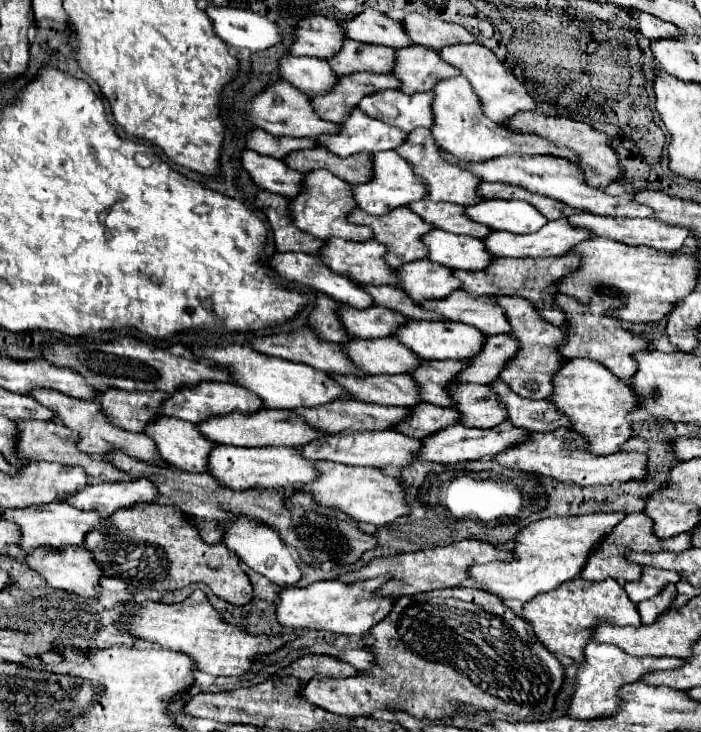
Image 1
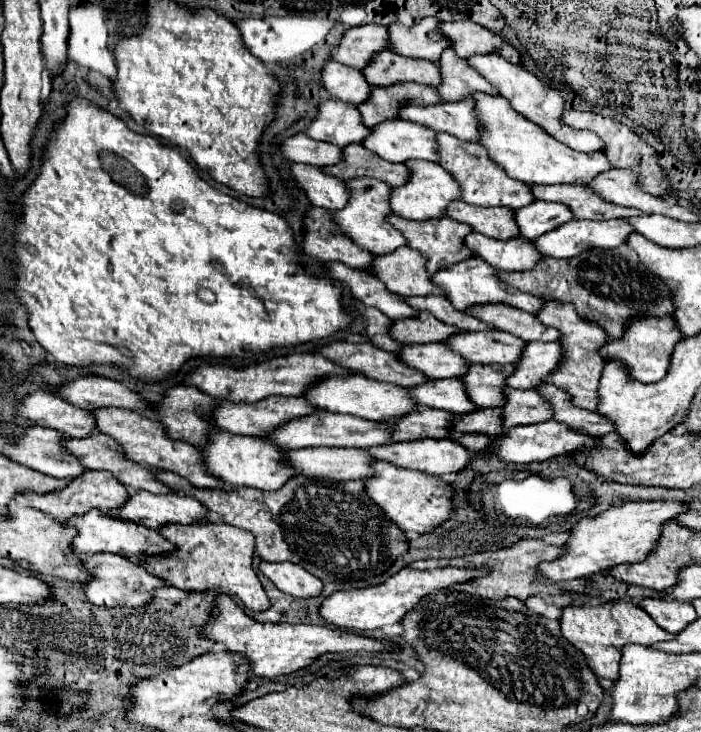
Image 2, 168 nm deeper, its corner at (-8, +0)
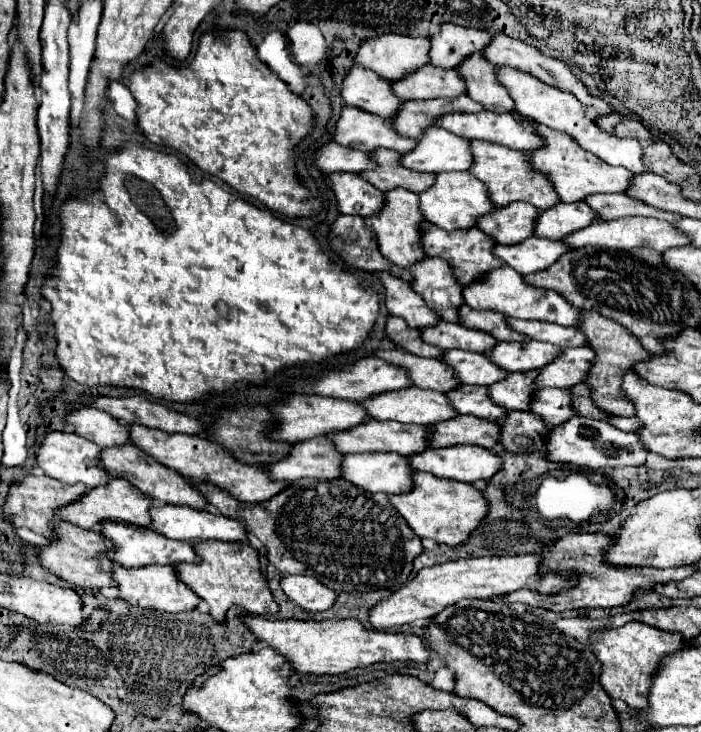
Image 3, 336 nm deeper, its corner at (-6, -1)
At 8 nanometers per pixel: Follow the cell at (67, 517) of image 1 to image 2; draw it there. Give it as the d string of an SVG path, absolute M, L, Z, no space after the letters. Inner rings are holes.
M99 509L89 511L87 515L81 517L73 517L71 525L77 527L79 535L73 541L73 551L79 555L95 555L95 553L117 553L129 559L145 559L149 555L163 555L163 553L171 553L177 547L167 541L161 533L149 529L149 527L141 527L139 523L129 523L125 519L117 519L111 517Z

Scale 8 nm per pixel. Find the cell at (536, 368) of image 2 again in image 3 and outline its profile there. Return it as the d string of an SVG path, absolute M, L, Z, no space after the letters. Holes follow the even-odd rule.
M587 346L563 348L553 362L545 364L535 378L535 388L571 388L583 382L593 352Z

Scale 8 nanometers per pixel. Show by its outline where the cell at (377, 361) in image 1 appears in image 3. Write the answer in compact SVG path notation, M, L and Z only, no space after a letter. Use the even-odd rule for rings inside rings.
M445 350L441 360L455 372L461 384L487 386L507 376L507 372L503 372L501 368L495 368L495 364L491 364L491 360L487 360L485 354L477 354L477 352Z

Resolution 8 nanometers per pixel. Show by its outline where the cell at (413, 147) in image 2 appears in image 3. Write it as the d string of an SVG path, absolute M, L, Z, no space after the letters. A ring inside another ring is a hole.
M429 126L417 140L415 148L399 154L401 164L419 172L451 172L471 166L469 140L453 136L443 128Z

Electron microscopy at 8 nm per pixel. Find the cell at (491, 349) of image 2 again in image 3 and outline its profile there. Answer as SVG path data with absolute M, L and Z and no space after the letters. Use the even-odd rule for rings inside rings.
M527 340L527 342L497 342L487 356L491 362L507 372L525 372L525 370L539 370L547 360L553 360L559 346Z

